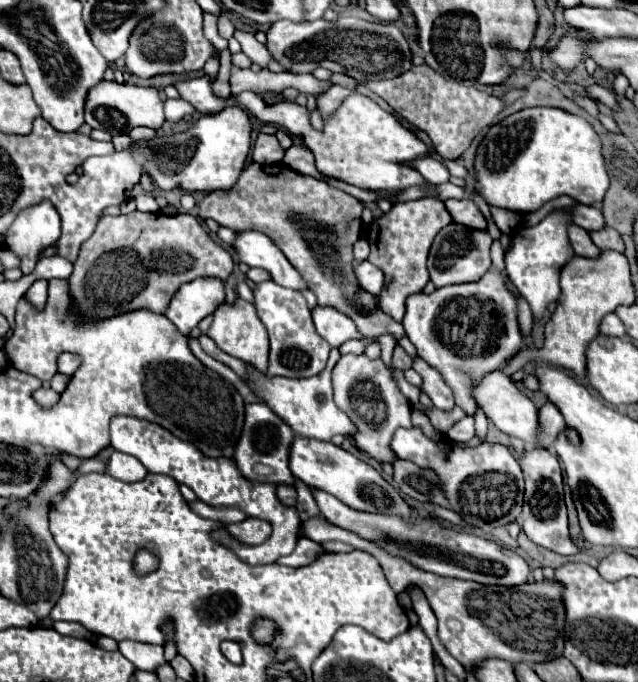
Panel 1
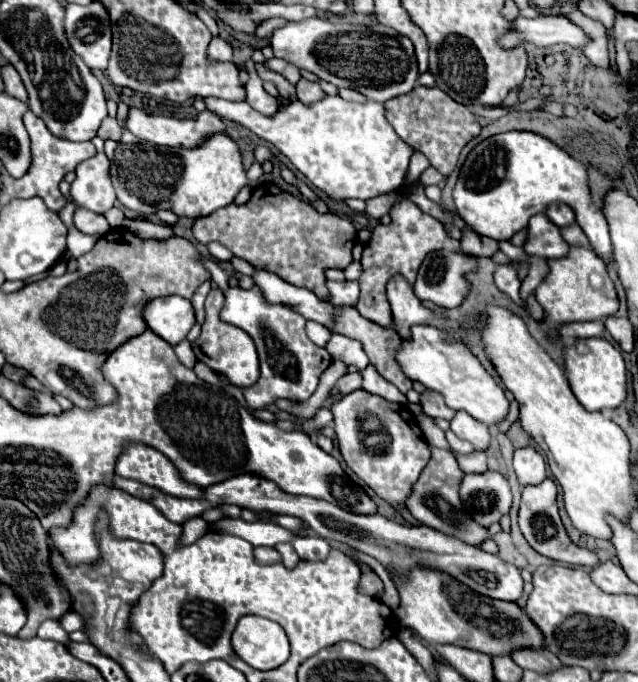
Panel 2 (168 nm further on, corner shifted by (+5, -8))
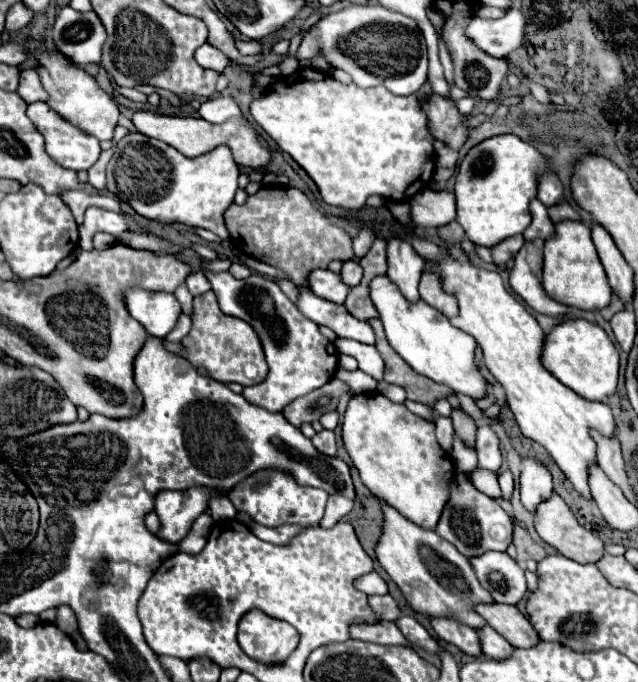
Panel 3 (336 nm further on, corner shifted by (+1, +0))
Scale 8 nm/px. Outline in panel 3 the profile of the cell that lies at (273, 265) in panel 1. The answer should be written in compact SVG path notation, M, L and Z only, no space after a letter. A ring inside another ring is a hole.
M300 288L298 308L304 316L308 316L318 326L326 326L332 332L336 332L338 338L348 338L348 340L374 346L372 326L368 322L356 320L354 316L350 316L344 304L332 304L328 300L314 296L308 288Z

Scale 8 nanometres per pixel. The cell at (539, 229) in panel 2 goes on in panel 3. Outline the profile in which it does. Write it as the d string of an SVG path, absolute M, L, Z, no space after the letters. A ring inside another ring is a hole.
M532 200L530 214L532 214L532 224L524 230L524 238L526 240L534 240L534 238L548 240L548 238L552 238L554 224L550 222L548 210L544 204L540 204L540 200Z

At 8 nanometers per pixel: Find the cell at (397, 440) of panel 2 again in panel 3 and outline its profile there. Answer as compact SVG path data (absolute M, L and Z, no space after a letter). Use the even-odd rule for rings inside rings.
M378 392L372 394L356 394L352 396L346 412L344 412L344 424L342 424L342 440L344 446L354 462L354 466L360 472L362 482L368 486L372 494L376 494L382 500L388 500L390 506L402 512L408 520L422 528L434 530L442 510L450 496L450 484L456 476L456 468L452 464L452 458L448 452L440 448L434 436L434 422L424 420L416 414L412 414L404 404L394 404L388 398L384 398Z

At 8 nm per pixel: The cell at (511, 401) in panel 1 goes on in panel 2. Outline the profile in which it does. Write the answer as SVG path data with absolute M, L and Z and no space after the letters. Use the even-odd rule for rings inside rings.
M414 326L412 340L404 342L396 352L396 358L410 380L422 382L426 388L440 392L446 398L446 404L454 410L464 410L478 422L494 428L508 416L510 402L504 396L504 390L494 382L494 378L484 370L478 358L464 348L464 344L444 340L442 332L434 326Z

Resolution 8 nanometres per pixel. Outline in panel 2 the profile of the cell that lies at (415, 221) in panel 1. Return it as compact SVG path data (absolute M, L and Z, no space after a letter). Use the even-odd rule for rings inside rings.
M402 198L398 204L394 204L394 208L390 210L390 224L378 224L372 230L372 236L368 240L368 244L362 250L362 276L358 278L360 282L360 300L356 304L356 310L380 324L380 326L392 326L392 312L390 312L390 304L386 298L386 284L390 278L394 276L404 276L406 282L412 286L418 274L418 268L422 264L422 260L426 258L428 252L432 250L440 250L444 246L444 240L448 238L446 228L442 222L438 222L436 218L424 214L414 202L410 202L408 198Z

